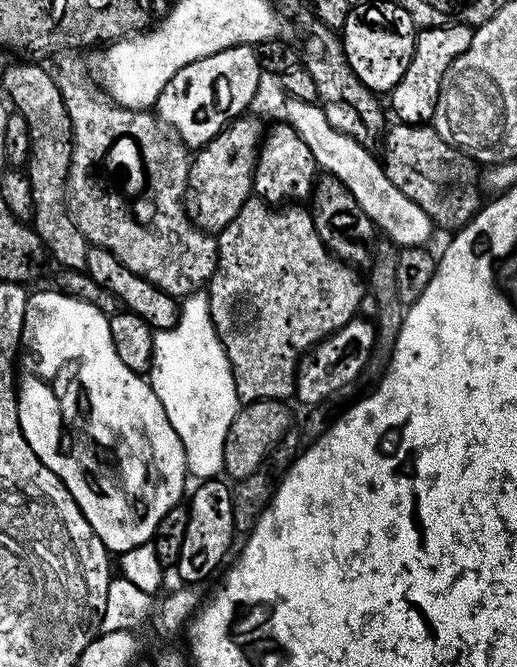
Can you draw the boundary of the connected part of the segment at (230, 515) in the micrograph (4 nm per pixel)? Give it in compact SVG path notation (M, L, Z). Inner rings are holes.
M220 478L205 480L199 485L200 489L192 496L192 501L187 501L188 521L186 522L186 538L182 538L180 559L176 561L175 571L180 571L180 576L185 585L200 586L200 583L219 566L225 563L224 555L232 544L232 536L237 535L234 526L234 502L232 489Z

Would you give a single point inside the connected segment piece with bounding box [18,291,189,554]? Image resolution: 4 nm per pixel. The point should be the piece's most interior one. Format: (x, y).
(74, 384)

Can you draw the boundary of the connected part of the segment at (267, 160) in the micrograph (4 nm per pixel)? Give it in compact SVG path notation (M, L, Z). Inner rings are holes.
M281 122L263 133L260 152L256 155L256 165L252 175L252 191L255 199L263 200L269 206L288 206L293 202L304 202L311 197L312 189L318 179L318 165L310 154L310 146L291 124Z

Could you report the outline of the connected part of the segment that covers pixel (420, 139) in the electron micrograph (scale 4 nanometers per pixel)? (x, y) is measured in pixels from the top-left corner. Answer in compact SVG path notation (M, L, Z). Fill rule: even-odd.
M399 122L393 125L393 128L389 127L382 136L382 139L384 138L382 163L386 178L390 178L390 182L394 182L394 186L398 186L398 190L402 190L402 194L406 194L410 202L422 206L422 210L431 218L437 229L459 230L463 228L482 207L482 199L480 200L482 192L478 187L482 172L476 161L465 156L455 144L437 134L435 127L427 124L401 124Z

